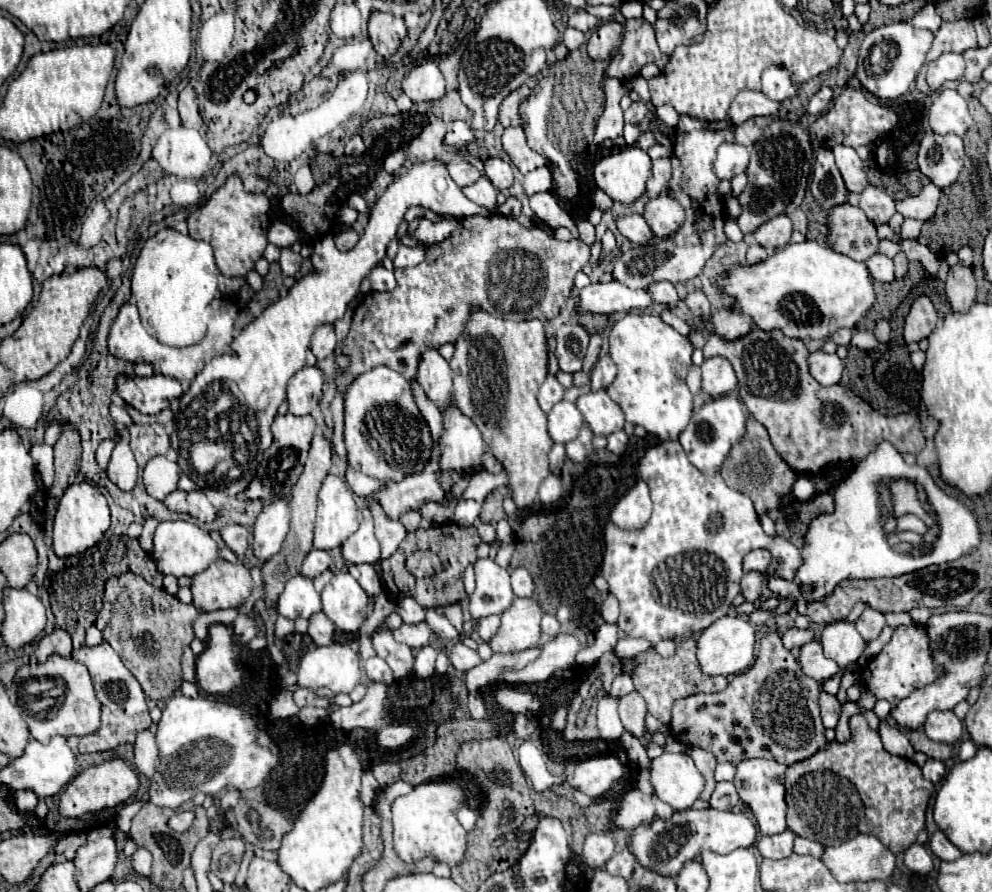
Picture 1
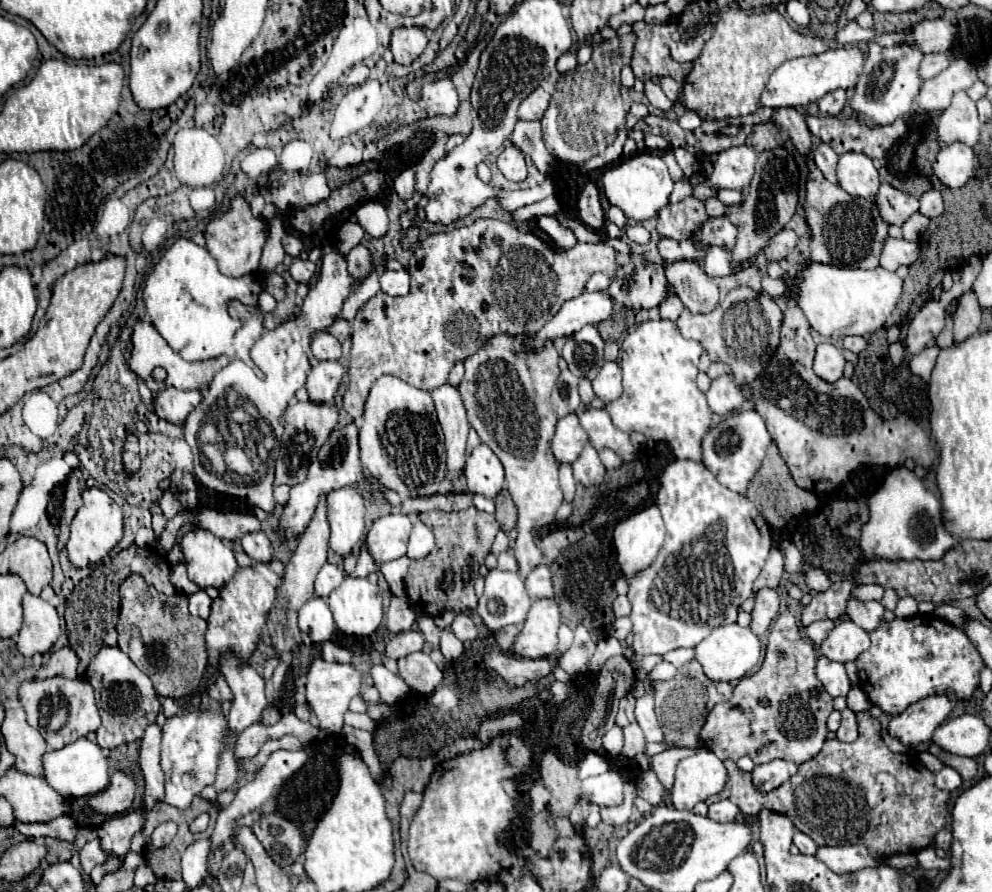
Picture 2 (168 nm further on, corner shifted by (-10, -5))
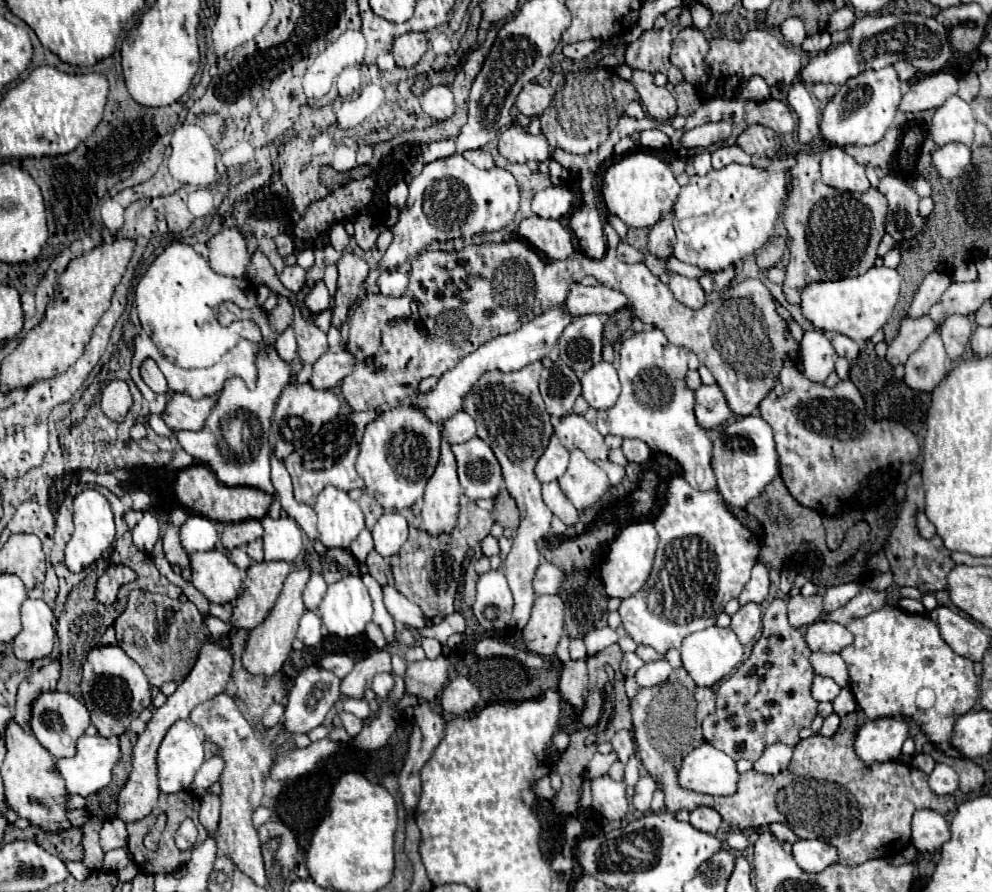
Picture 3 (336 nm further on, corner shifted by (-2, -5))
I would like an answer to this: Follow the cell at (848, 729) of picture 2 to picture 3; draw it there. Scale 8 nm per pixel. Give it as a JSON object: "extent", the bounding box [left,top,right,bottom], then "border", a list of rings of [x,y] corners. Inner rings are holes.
{"extent":[820,713,840,735],"border":[[[832,713],[832,715],[828,715],[826,719],[824,719],[824,725],[822,725],[822,729],[820,729],[820,733],[822,735],[832,735],[832,733],[836,733],[836,729],[838,729],[838,725],[840,725],[840,717],[836,715],[836,713]]]}

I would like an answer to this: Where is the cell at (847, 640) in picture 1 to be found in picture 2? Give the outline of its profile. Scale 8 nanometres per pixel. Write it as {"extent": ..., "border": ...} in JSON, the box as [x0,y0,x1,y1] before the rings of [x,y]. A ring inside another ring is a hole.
{"extent":[820,617,870,661],"border":[[[844,617],[840,625],[834,627],[834,631],[824,639],[820,651],[830,661],[856,661],[860,653],[864,653],[870,647],[870,637],[864,629],[860,629],[852,619]]]}

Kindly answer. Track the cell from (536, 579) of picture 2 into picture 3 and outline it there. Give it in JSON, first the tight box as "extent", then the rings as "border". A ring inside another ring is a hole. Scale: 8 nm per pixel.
{"extent":[534,561,566,595],"border":[[[544,561],[540,563],[540,569],[536,571],[536,577],[534,577],[534,589],[538,595],[544,595],[544,593],[558,593],[562,583],[564,583],[566,575],[560,567]]]}

